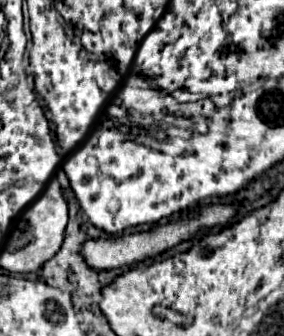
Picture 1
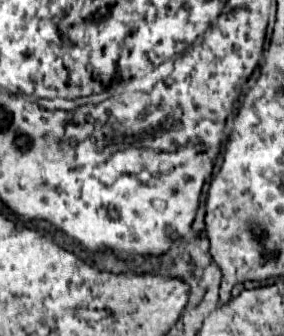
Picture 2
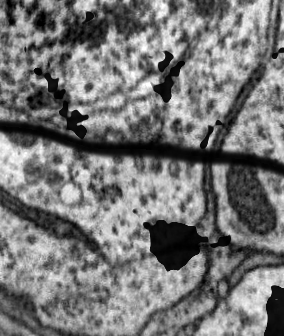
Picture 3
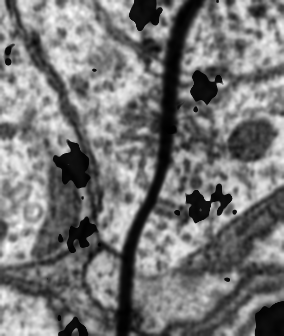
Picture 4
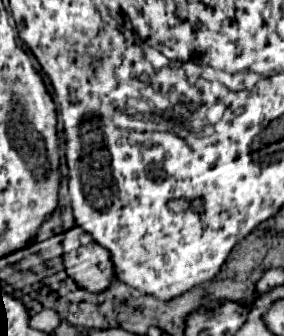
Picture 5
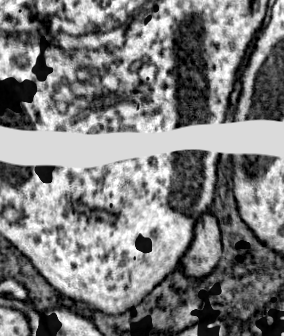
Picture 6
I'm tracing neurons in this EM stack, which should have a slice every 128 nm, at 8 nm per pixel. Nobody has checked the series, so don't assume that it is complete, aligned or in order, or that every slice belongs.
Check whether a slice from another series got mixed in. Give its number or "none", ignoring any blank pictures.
none

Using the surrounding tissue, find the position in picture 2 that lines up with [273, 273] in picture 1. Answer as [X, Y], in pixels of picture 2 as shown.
[2, 280]

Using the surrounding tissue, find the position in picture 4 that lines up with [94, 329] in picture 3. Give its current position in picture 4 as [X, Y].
[174, 335]

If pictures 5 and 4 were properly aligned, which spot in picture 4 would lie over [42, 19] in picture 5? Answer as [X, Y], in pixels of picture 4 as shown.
[53, 22]

